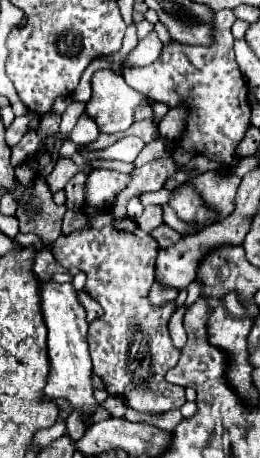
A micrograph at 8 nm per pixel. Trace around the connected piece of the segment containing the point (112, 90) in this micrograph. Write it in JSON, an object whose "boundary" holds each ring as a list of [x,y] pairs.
{"boundary":[[[98,70],[92,76],[92,98],[86,102],[86,114],[104,134],[124,132],[134,122],[136,106],[152,106],[146,96],[124,84],[120,74]]]}

